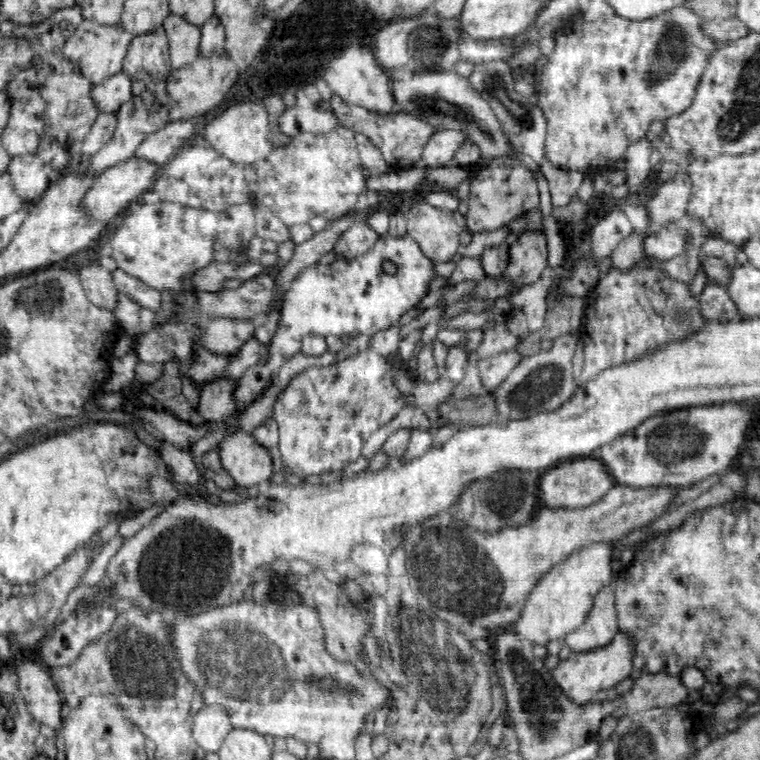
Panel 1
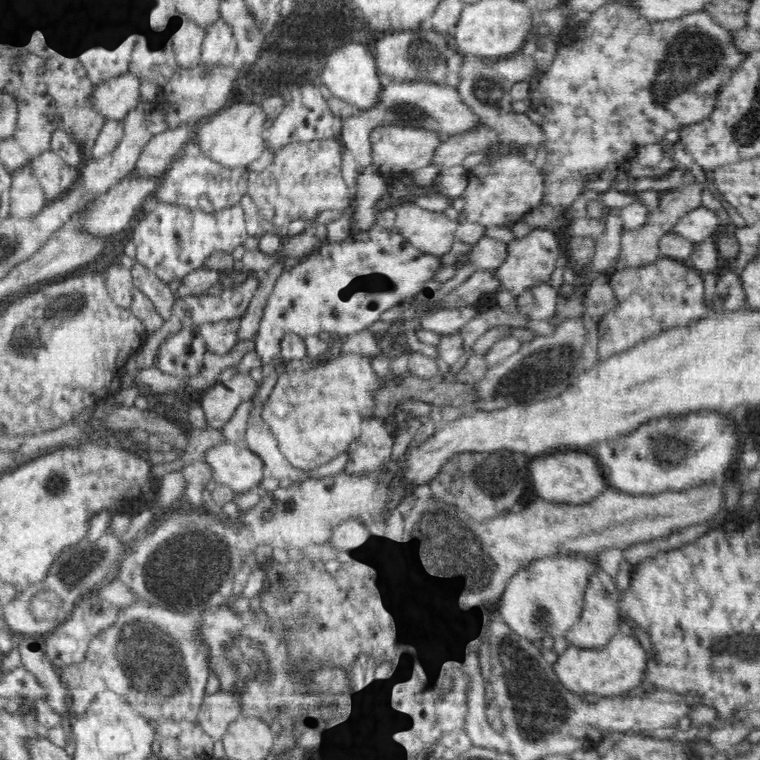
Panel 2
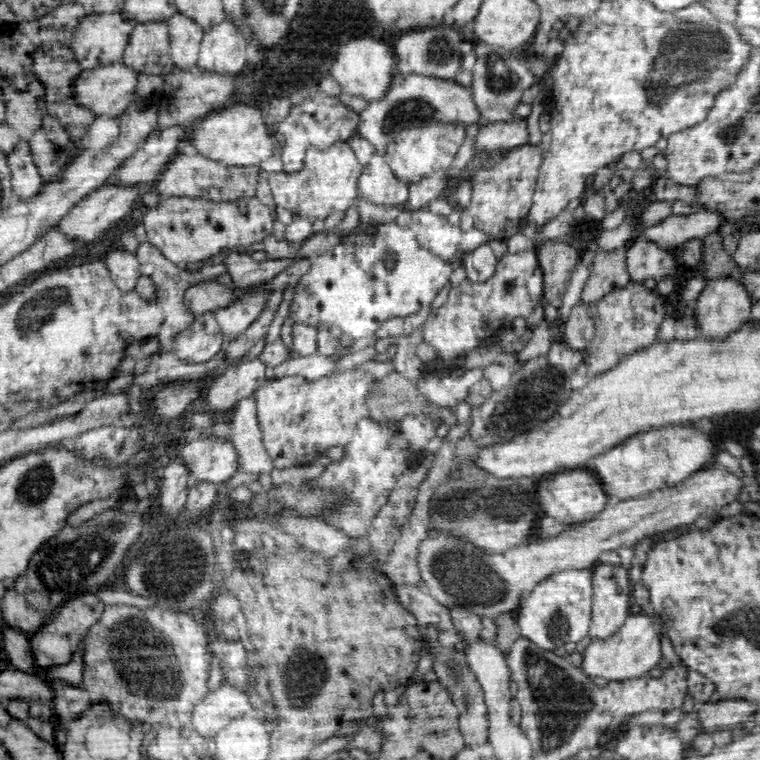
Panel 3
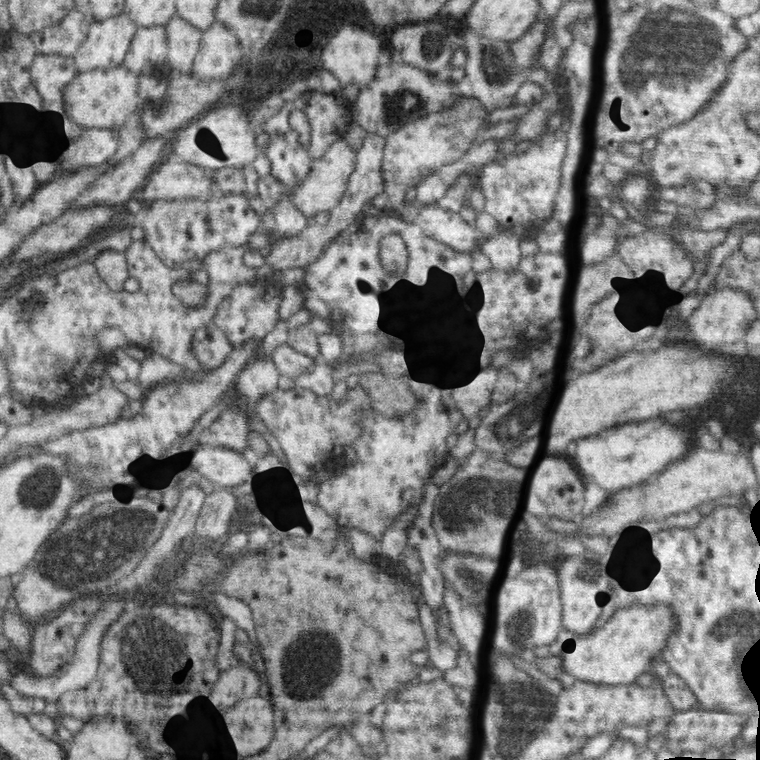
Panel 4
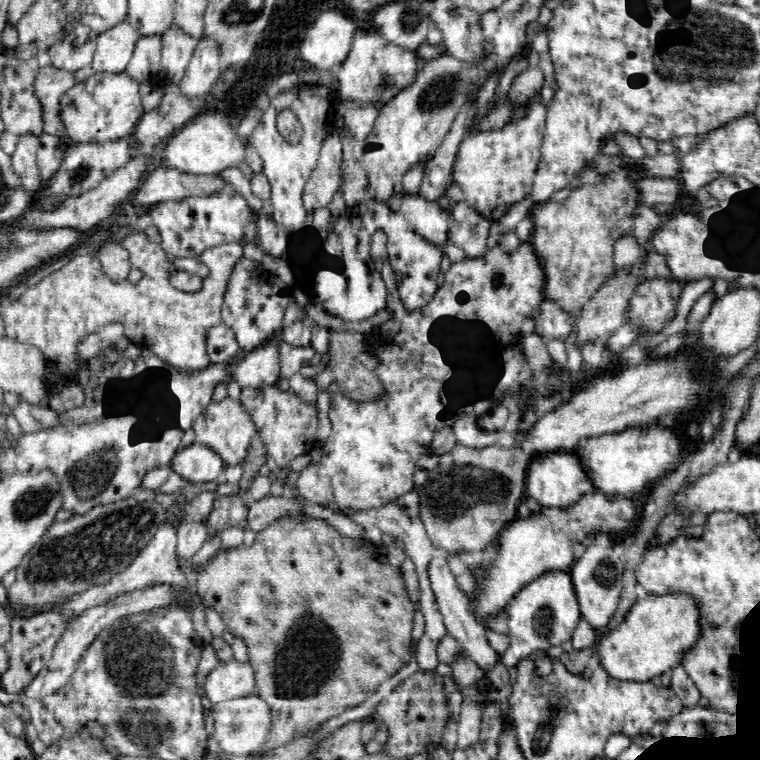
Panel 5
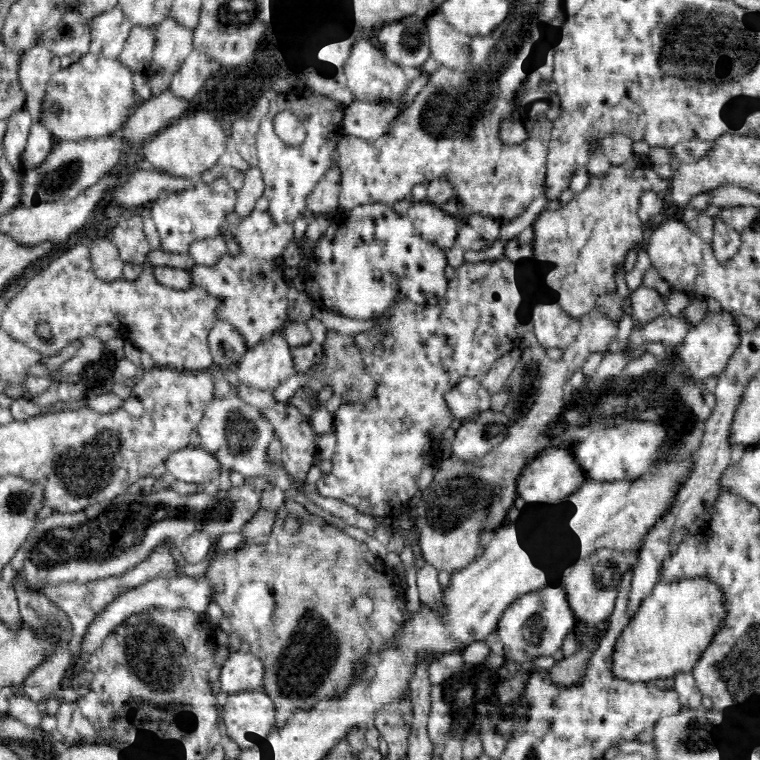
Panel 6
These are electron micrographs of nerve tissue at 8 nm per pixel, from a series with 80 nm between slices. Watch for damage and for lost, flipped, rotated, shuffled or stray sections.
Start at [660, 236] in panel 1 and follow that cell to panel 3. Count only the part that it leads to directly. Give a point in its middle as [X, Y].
[672, 233]

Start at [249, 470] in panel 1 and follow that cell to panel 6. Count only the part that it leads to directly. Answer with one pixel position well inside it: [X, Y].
[193, 466]

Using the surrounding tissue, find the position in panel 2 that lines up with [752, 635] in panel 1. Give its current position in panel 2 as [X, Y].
[752, 658]

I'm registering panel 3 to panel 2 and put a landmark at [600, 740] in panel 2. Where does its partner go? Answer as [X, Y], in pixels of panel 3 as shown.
[614, 726]

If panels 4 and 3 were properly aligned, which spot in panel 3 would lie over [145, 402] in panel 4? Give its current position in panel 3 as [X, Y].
[139, 399]

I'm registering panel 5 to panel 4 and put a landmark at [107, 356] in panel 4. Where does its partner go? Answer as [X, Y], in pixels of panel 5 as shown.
[111, 354]

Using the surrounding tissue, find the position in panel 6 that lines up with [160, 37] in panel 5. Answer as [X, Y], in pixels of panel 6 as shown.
[156, 28]

